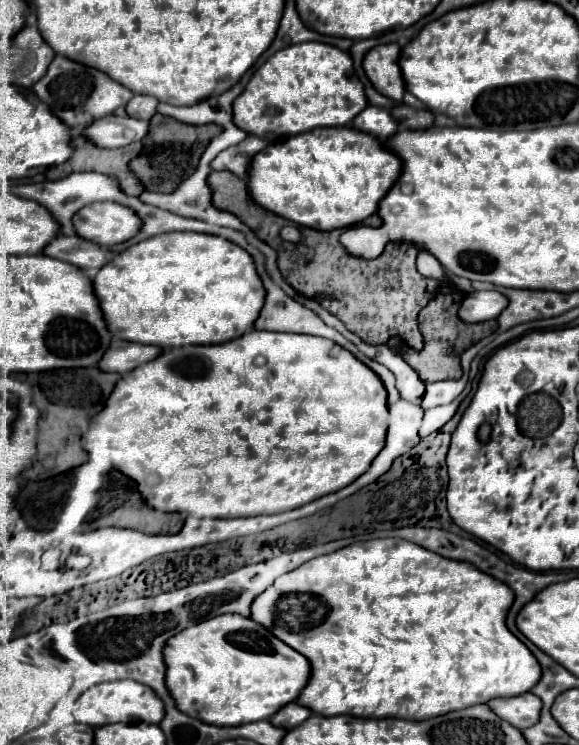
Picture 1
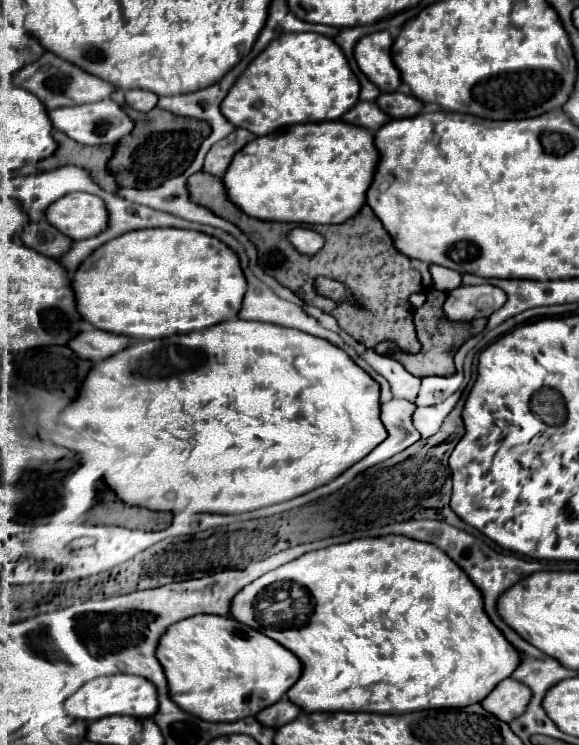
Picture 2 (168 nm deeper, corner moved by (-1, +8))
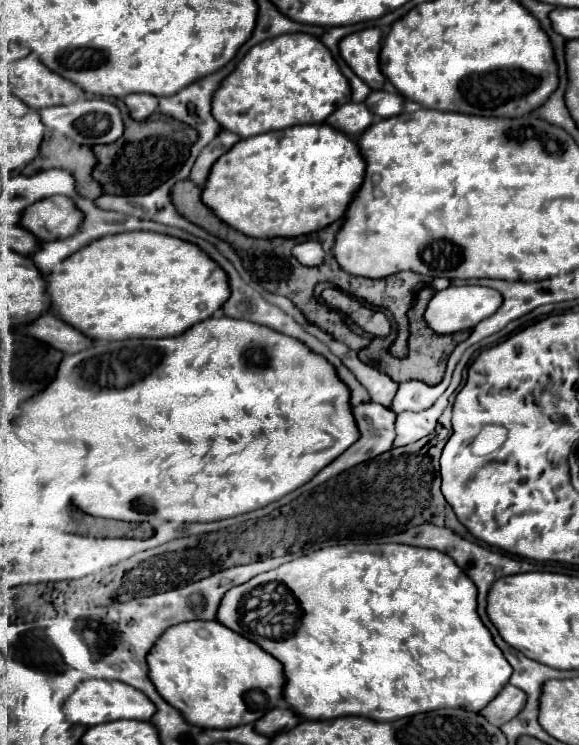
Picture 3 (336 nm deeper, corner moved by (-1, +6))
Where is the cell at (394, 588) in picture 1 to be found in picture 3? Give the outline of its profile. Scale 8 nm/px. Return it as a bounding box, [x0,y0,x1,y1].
[217,544,513,722]

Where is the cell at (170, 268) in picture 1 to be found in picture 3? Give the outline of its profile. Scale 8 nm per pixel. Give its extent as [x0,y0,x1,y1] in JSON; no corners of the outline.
[47,232,231,340]

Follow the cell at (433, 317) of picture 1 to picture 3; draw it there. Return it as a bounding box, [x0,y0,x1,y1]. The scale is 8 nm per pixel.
[369,286,473,384]

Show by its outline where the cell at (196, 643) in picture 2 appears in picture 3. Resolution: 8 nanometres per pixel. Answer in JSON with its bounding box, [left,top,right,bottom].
[149,620,285,728]

